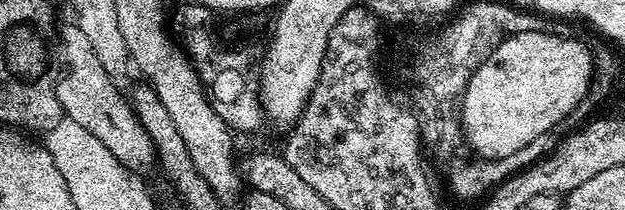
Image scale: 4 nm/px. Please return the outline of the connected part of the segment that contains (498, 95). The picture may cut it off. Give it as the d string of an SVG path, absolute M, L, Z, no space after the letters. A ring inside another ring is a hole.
M551 30L523 32L506 38L498 50L494 50L494 54L490 54L490 58L486 58L486 62L476 68L465 91L462 127L467 147L477 157L486 159L504 158L521 150L540 134L546 134L562 123L589 93L592 82L592 58L584 40L575 40L572 36L555 36Z

